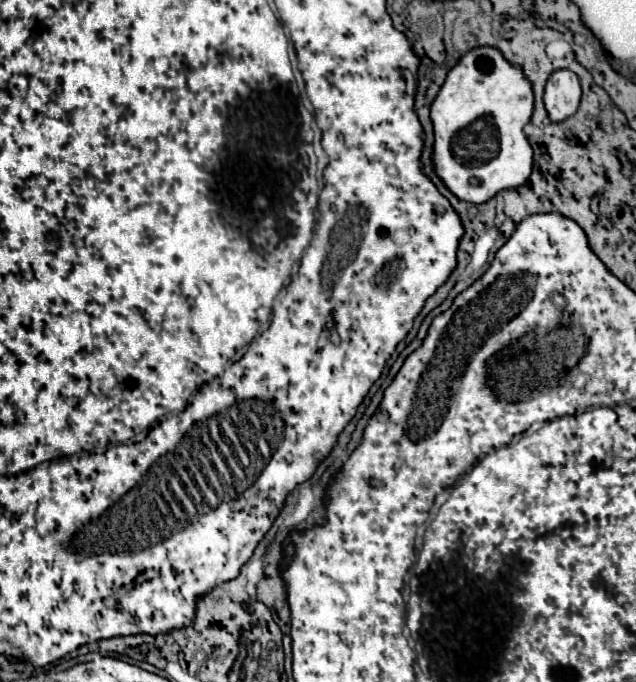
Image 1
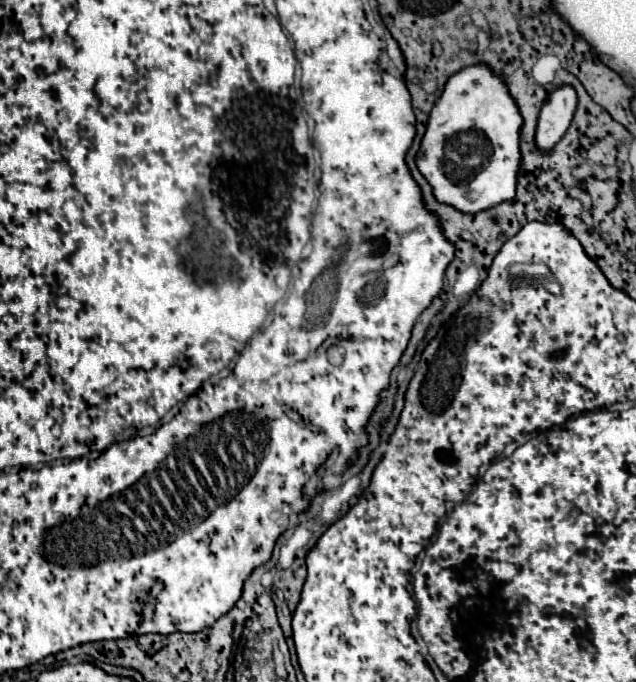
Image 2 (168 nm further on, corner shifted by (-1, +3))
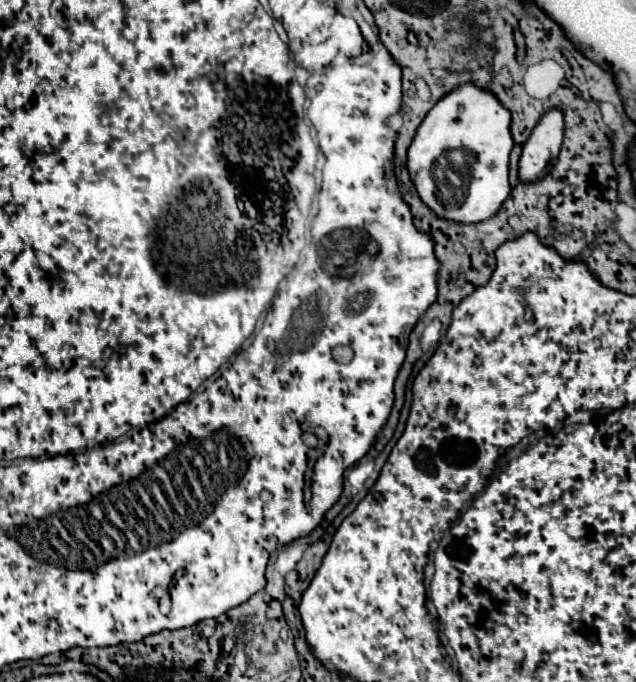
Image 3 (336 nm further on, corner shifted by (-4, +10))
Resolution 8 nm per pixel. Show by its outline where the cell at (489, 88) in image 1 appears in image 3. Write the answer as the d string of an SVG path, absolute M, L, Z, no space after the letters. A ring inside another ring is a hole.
M474 83L460 85L452 93L444 95L426 115L422 125L416 131L412 145L408 147L408 171L418 189L420 199L438 215L460 223L478 223L490 219L498 213L506 201L510 189L508 183L508 157L512 151L512 133L510 133L512 113L496 101L496 95L490 89L482 89Z

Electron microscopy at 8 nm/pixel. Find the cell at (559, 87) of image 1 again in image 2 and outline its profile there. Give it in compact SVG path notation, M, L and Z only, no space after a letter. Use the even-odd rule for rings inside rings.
M561 86L549 96L549 100L541 108L537 122L537 132L535 132L537 150L541 152L553 150L553 146L567 132L575 108L577 108L577 94L571 86Z

